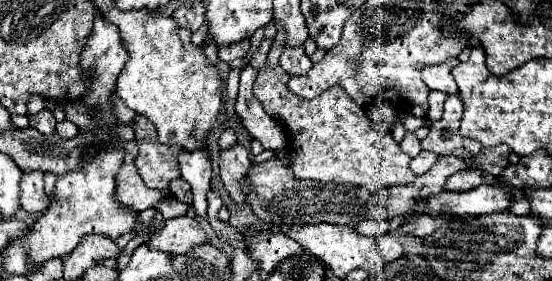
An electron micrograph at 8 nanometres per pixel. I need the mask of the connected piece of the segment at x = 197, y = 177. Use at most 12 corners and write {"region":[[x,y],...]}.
{"region":[[179,153],[181,177],[193,189],[193,207],[207,215],[211,153]]}

